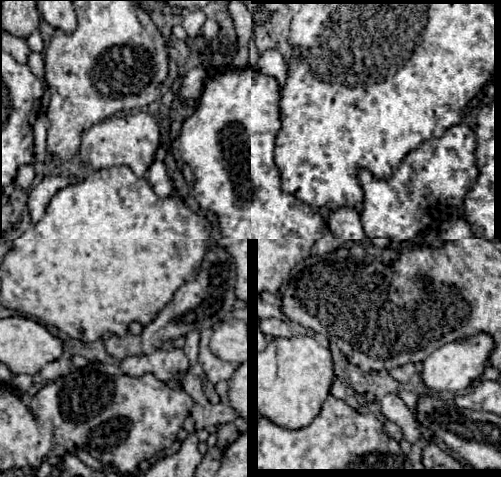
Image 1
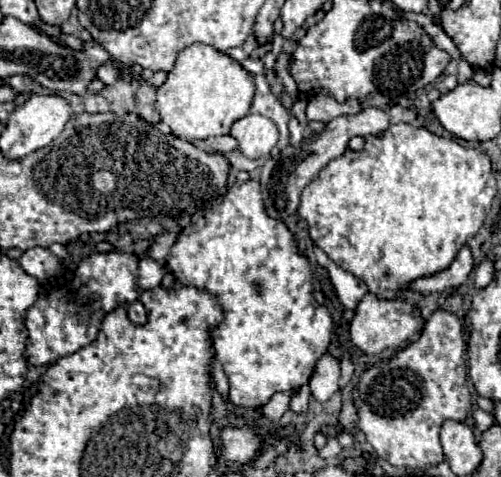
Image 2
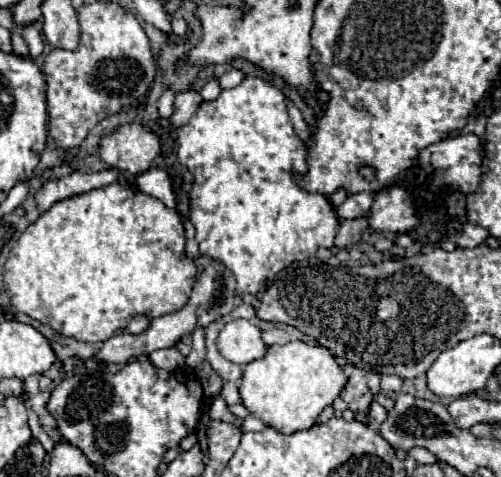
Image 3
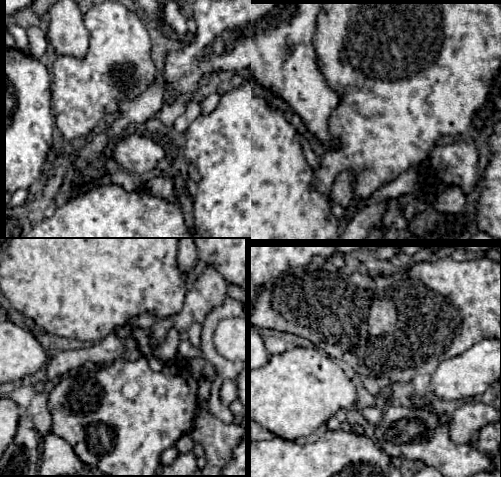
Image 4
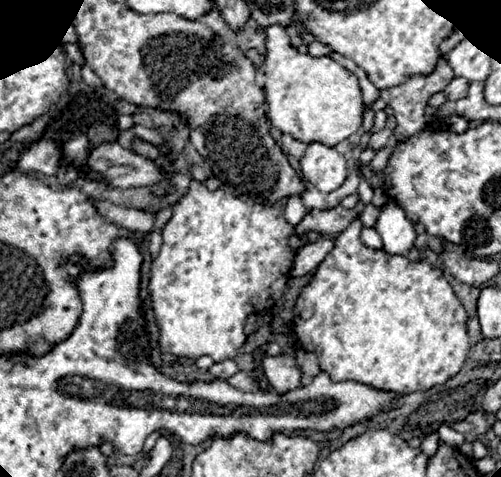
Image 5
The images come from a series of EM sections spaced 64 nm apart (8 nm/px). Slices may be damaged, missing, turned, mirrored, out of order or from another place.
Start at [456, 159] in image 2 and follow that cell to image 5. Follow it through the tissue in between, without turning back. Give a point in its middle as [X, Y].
[369, 317]

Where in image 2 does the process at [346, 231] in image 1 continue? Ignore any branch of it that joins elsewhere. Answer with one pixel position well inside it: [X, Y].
[148, 275]

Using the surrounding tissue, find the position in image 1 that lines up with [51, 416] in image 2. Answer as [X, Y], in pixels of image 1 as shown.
[455, 80]

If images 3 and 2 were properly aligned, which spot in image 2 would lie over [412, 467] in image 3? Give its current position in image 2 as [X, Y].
[72, 23]

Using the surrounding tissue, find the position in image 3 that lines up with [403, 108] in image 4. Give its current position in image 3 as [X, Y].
[403, 105]

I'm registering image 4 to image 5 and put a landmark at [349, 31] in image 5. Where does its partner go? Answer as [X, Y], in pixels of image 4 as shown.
[318, 465]

